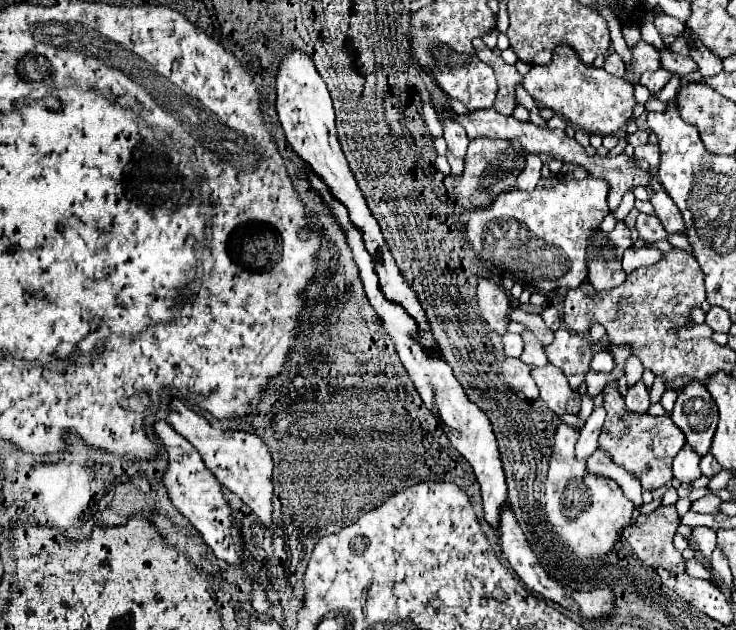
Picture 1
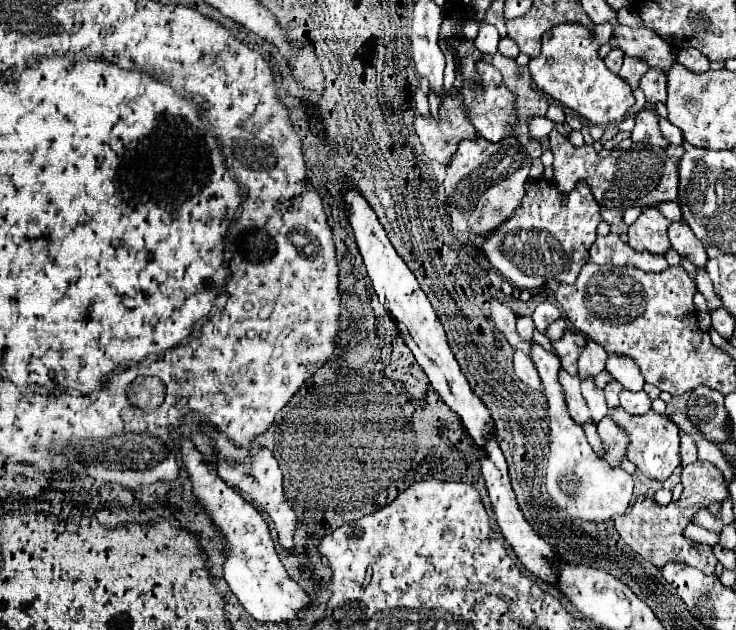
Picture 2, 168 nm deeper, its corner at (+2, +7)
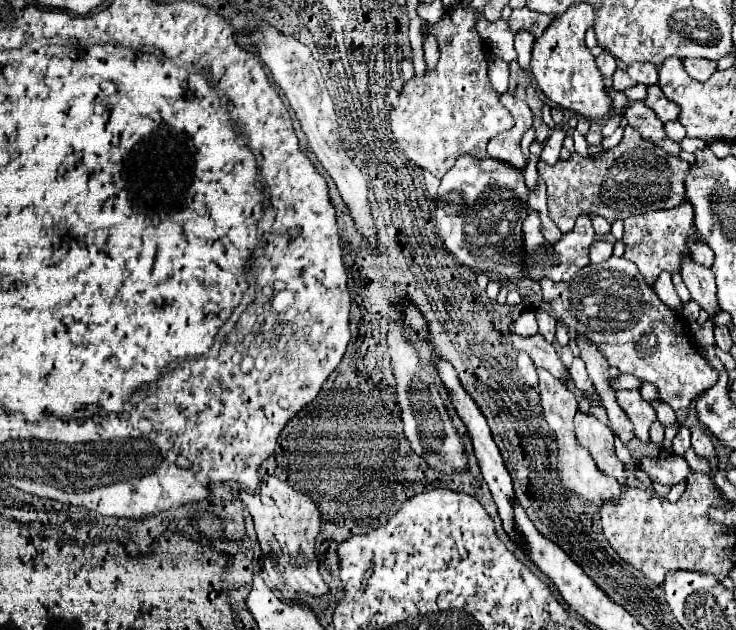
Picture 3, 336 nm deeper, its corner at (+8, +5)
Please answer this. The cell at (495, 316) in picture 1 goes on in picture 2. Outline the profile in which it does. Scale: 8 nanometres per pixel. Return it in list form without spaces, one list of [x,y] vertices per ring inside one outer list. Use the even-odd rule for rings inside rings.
[[[495,298],[490,302],[491,316],[495,326],[498,326],[498,330],[506,336],[506,340],[516,348],[516,350],[522,350],[522,352],[530,352],[532,348],[532,342],[530,340],[522,340],[516,332],[516,316],[515,313],[508,307],[508,304],[502,304]]]

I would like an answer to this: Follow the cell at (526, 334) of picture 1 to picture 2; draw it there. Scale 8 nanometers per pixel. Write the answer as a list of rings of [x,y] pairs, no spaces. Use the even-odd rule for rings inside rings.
[[[540,344],[532,346],[530,356],[540,372],[540,378],[544,384],[544,394],[548,398],[548,420],[550,420],[552,442],[550,442],[546,486],[548,486],[550,496],[564,512],[568,512],[570,516],[582,518],[582,520],[602,522],[616,514],[624,514],[630,504],[630,498],[632,498],[632,476],[626,474],[624,470],[612,468],[612,466],[608,466],[608,462],[600,460],[592,452],[582,426],[578,426],[570,418],[566,402],[564,402],[564,390],[558,382],[560,360],[552,352],[546,352]]]

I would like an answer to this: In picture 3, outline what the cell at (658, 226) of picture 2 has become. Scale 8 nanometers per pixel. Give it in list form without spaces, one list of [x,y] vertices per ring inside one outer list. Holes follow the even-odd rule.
[[[684,202],[672,210],[658,210],[658,212],[644,212],[640,216],[630,216],[624,222],[624,244],[626,244],[624,258],[632,260],[638,266],[640,274],[648,284],[652,284],[662,270],[666,272],[680,270],[680,256],[688,254],[686,238],[694,234],[692,216],[694,210],[690,208],[690,204]]]

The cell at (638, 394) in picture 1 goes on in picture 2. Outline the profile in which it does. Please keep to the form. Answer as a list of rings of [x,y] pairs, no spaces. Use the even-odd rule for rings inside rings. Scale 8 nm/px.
[[[630,390],[620,392],[620,406],[632,416],[646,414],[650,410],[650,404],[652,404],[652,400],[648,398],[648,394],[644,390],[642,392],[630,392]]]

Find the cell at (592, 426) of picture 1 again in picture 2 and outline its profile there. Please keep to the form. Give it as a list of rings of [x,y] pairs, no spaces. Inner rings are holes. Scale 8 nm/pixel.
[[[586,376],[586,378],[580,382],[580,386],[582,386],[582,396],[586,398],[588,408],[590,408],[590,412],[592,412],[592,418],[594,418],[596,422],[602,420],[602,418],[608,414],[604,392],[602,392],[600,388],[596,388],[592,376]]]

